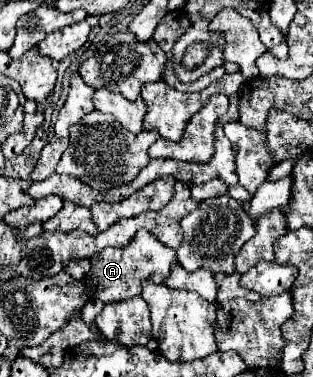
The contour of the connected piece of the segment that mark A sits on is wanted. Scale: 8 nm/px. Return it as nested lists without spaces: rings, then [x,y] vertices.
[[[140,229],[136,237],[126,247],[104,247],[100,253],[90,257],[90,271],[86,273],[84,283],[88,285],[88,295],[92,299],[100,299],[102,303],[124,301],[128,297],[136,297],[142,293],[142,279],[150,279],[154,283],[164,283],[172,265],[176,265],[176,251],[156,241],[152,233]]]

